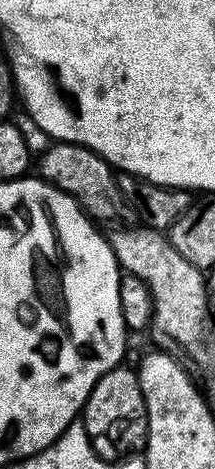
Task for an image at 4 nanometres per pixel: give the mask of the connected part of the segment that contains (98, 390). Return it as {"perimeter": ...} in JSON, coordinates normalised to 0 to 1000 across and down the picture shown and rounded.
{"perimeter":[[[549,778],[521,783],[423,829],[414,853],[386,870],[386,900],[419,938],[451,940],[474,928],[516,951],[563,966],[600,966],[619,942],[651,938],[693,917],[665,829],[633,789],[609,780]]]}

